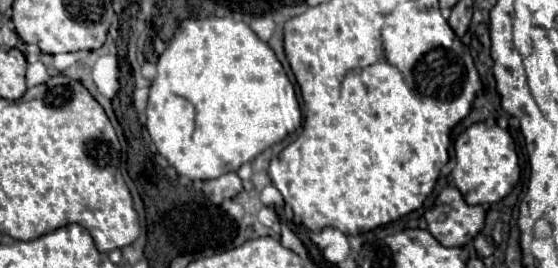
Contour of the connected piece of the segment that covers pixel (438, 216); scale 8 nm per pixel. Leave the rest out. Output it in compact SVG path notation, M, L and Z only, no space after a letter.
M445 187L435 205L425 213L429 233L445 247L463 247L469 243L485 223L485 209L481 205L465 203L457 187Z

